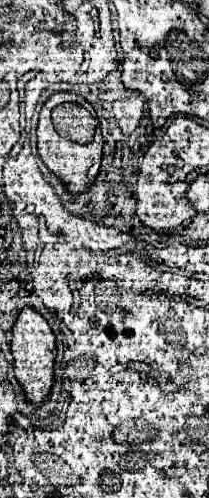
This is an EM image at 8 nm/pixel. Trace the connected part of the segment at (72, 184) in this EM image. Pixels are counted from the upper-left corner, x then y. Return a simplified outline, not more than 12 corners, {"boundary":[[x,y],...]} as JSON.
{"boundary":[[50,95],[38,153],[68,191],[94,182],[102,133],[90,103]]}

